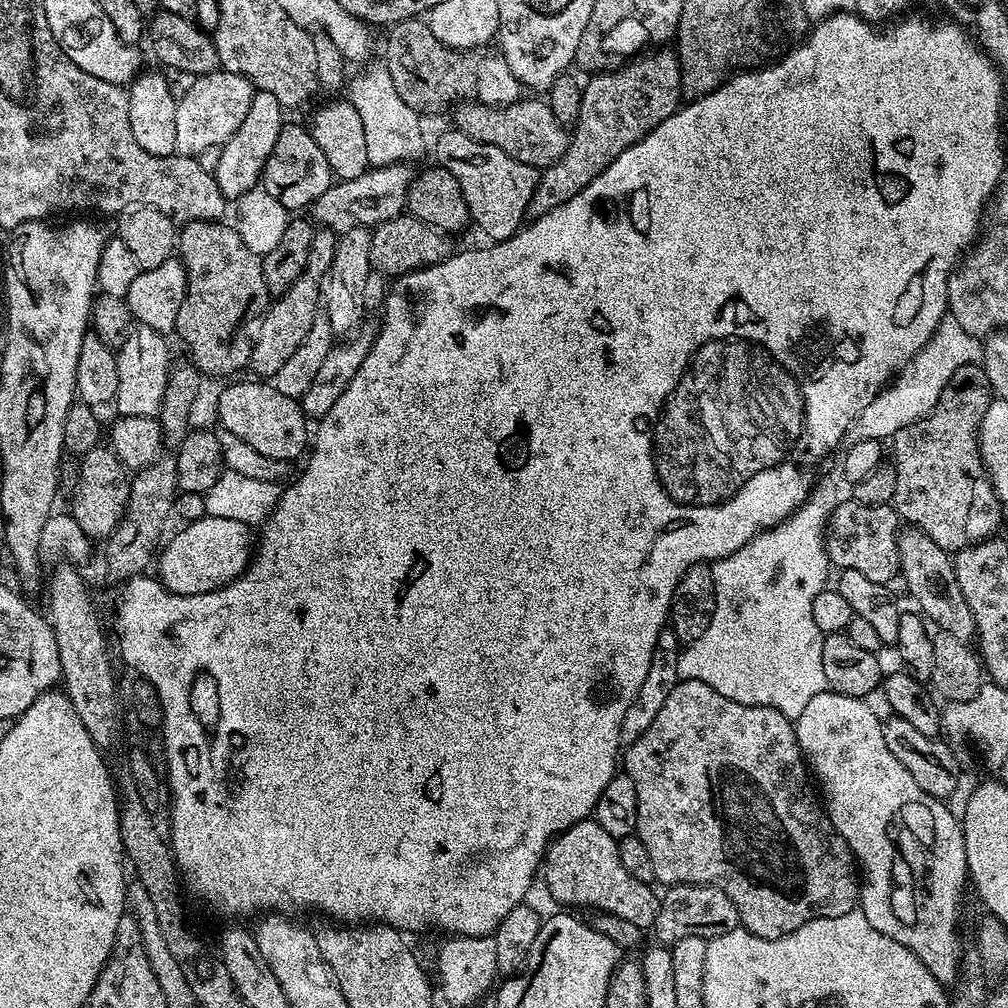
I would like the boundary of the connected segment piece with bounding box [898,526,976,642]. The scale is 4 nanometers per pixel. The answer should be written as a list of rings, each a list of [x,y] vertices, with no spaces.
[[[904,526],[899,529],[898,554],[900,555],[902,580],[904,576],[904,584],[908,587],[909,594],[916,599],[917,606],[915,605],[915,607],[922,613],[925,621],[931,622],[933,625],[936,623],[935,627],[939,631],[946,634],[954,634],[954,638],[965,642],[971,641],[976,634],[976,623],[974,622],[970,606],[966,606],[966,602],[962,598],[962,590],[958,586],[953,557],[949,553],[944,552],[942,546],[938,546],[936,542],[930,542],[930,538],[922,530],[911,526]]]

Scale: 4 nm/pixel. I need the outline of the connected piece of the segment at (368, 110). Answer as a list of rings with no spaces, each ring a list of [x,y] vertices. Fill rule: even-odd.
[[[374,68],[362,73],[348,86],[348,99],[359,112],[366,133],[366,154],[371,167],[388,167],[413,162],[424,148],[421,115],[406,105],[394,87],[386,68]]]

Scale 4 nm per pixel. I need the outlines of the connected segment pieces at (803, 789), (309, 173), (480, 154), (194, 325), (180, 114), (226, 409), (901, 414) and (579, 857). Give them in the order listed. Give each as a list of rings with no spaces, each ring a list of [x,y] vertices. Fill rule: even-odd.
[[[681,680],[674,686],[674,690],[670,690],[670,694],[666,694],[662,710],[654,714],[654,722],[646,726],[646,730],[634,743],[623,749],[622,768],[630,782],[634,782],[634,790],[638,790],[638,822],[634,835],[650,853],[656,880],[662,882],[661,885],[709,884],[722,890],[722,894],[726,894],[726,898],[730,898],[730,902],[734,902],[738,910],[740,927],[745,932],[767,940],[782,938],[811,920],[838,918],[842,914],[857,911],[862,883],[858,875],[858,861],[850,846],[838,834],[838,830],[834,830],[823,803],[810,783],[810,769],[804,755],[800,753],[795,723],[789,717],[783,716],[778,709],[761,704],[734,702],[726,698],[726,694],[718,694],[714,686],[706,686],[706,682]]]
[[[285,123],[278,134],[274,150],[265,162],[262,188],[278,200],[288,210],[294,208],[307,209],[315,200],[322,198],[326,190],[334,183],[330,170],[330,162],[326,162],[326,154],[318,150],[318,142],[308,133],[303,123]]]
[[[455,130],[444,132],[437,138],[436,156],[440,159],[437,160],[439,167],[450,170],[450,174],[458,178],[471,223],[477,224],[489,236],[489,241],[509,240],[520,231],[528,216],[530,198],[540,181],[537,169],[510,158],[510,154],[506,154],[506,150],[498,150],[498,146],[478,142],[470,138],[470,134]]]
[[[195,220],[189,224],[183,225],[178,232],[178,259],[183,264],[186,270],[186,282],[188,283],[188,293],[182,302],[182,310],[178,310],[178,322],[176,323],[175,335],[180,336],[182,343],[188,347],[188,356],[190,359],[191,367],[195,368],[200,373],[201,377],[208,378],[208,376],[232,376],[235,372],[245,371],[249,367],[249,360],[251,358],[253,341],[244,336],[232,336],[240,328],[240,323],[244,320],[244,315],[253,308],[257,314],[263,313],[270,304],[270,293],[266,286],[266,278],[264,277],[264,262],[257,253],[248,248],[245,237],[237,231],[230,223],[217,222],[214,220]]]
[[[223,70],[197,75],[191,82],[176,102],[174,142],[180,156],[200,158],[211,148],[219,149],[238,130],[250,108],[254,89],[245,76]]]
[[[251,379],[221,390],[216,400],[216,416],[220,419],[221,429],[234,434],[242,443],[254,446],[258,454],[266,454],[271,460],[293,462],[300,455],[303,457],[310,444],[310,424],[301,401],[295,396],[278,394],[271,383]]]
[[[946,318],[936,328],[935,334],[928,340],[926,346],[920,348],[915,358],[900,371],[893,382],[882,388],[856,416],[843,434],[840,448],[848,451],[858,442],[874,440],[882,442],[894,436],[898,429],[919,420],[934,408],[942,390],[962,365],[979,363],[982,359],[983,343],[977,337],[965,332],[958,326],[956,320]]]
[[[594,818],[572,824],[553,839],[544,851],[542,880],[543,876],[549,894],[560,906],[572,910],[596,908],[592,910],[606,916],[626,918],[626,922],[634,922],[634,926],[642,930],[655,925],[660,909],[658,892],[655,892],[652,884],[643,884],[634,878],[634,874],[630,874],[630,870],[626,870],[626,866],[622,866],[622,858],[618,858],[618,841],[606,834],[606,830],[602,830]]]

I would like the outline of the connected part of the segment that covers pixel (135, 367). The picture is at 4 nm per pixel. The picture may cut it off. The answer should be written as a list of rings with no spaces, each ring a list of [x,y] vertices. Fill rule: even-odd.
[[[141,324],[133,327],[136,336],[132,340],[126,338],[128,348],[122,346],[115,353],[117,362],[117,392],[114,407],[124,418],[132,416],[155,417],[160,410],[160,403],[164,401],[166,386],[168,385],[168,344],[161,333],[150,330],[150,326]]]

